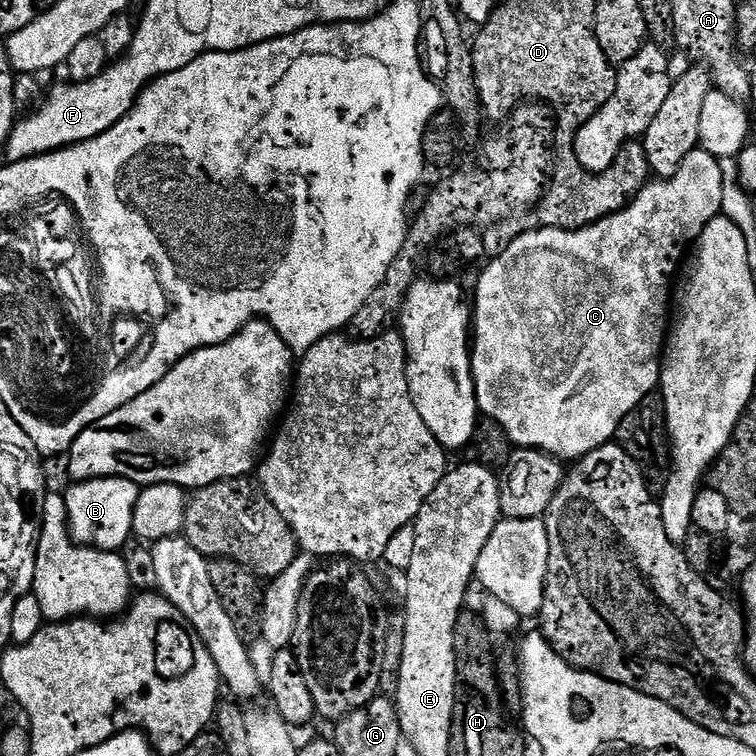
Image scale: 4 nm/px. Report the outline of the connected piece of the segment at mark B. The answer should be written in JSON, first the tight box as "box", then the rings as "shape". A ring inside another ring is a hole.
{"box":[63,476,141,552],"shape":[[[111,476],[97,480],[81,480],[63,493],[68,511],[66,525],[77,544],[85,548],[97,548],[103,552],[120,552],[123,544],[133,539],[134,506],[138,506],[141,485],[126,478]]]}

